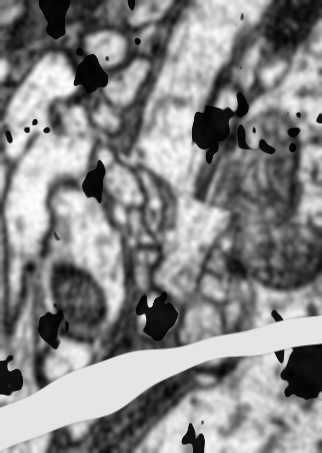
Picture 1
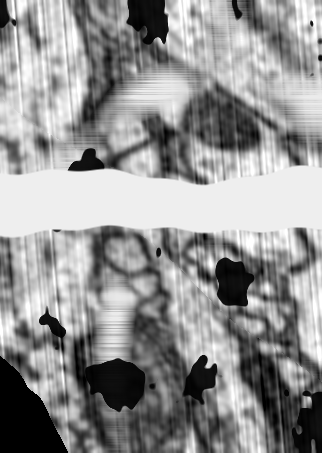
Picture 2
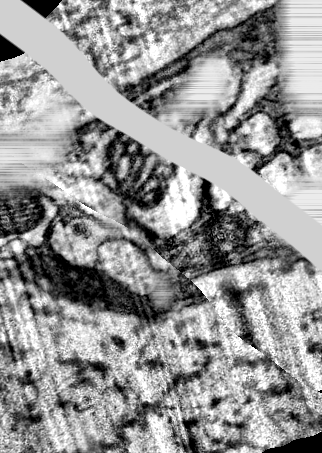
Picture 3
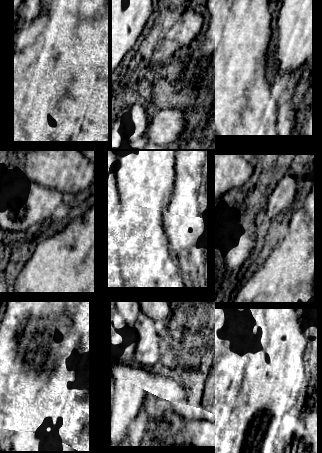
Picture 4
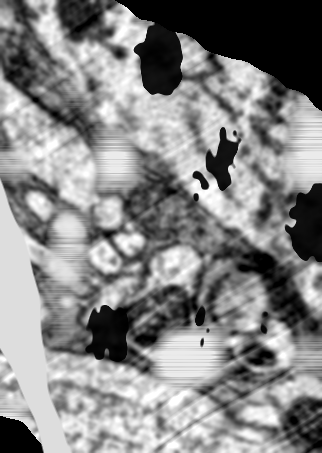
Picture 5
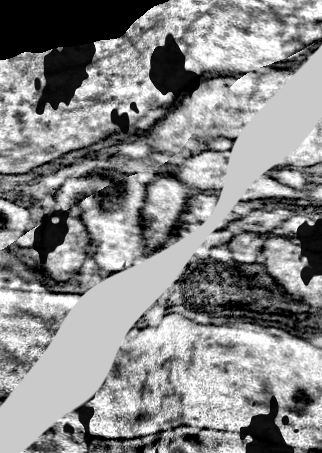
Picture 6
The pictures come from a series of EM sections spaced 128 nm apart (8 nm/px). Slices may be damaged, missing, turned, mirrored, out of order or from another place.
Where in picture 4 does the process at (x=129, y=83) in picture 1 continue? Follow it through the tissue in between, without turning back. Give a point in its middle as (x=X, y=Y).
(x=168, y=126)

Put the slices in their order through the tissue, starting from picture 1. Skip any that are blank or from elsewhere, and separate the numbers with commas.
1, 2, 4, 6, 5, 3

